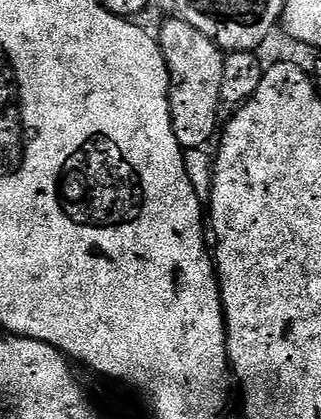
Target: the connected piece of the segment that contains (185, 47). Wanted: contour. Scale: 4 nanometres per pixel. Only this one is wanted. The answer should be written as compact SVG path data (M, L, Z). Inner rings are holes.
M173 17L162 27L162 32L157 32L156 38L159 47L162 48L162 56L166 62L166 68L170 74L170 116L172 117L172 133L176 133L176 141L183 149L202 149L207 146L206 142L210 138L217 136L220 131L220 116L218 110L220 109L220 81L224 81L224 61L226 55L221 47L217 47L208 37L204 37L204 33L200 33L200 29L196 29L192 26L187 19L181 17Z

